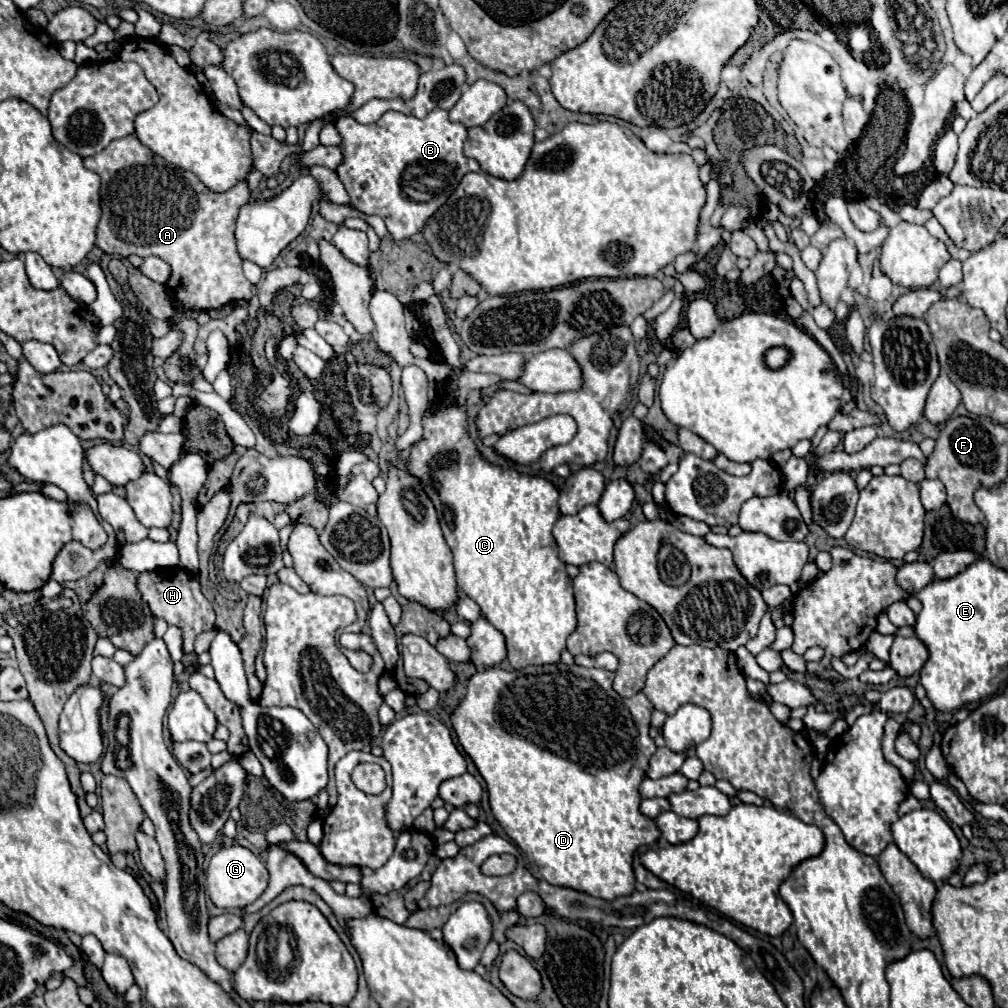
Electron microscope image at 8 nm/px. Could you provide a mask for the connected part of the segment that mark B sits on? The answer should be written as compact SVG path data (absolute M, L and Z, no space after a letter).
M434 109L424 119L386 111L372 125L340 117L334 125L342 137L338 147L344 157L344 163L336 169L338 179L344 183L356 209L384 219L394 241L420 233L434 211L458 187L460 179L470 171L480 171L478 161L462 153L466 127L448 121L448 111L444 109Z

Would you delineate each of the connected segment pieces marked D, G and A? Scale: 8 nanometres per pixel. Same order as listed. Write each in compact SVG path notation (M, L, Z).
M564 663L526 667L526 669L520 669L520 671L504 671L504 669L498 669L498 667L490 667L490 669L484 669L482 673L476 673L476 675L470 677L466 697L450 713L452 727L454 727L456 735L458 735L458 741L460 741L462 749L474 761L474 765L480 771L482 779L486 781L492 813L494 813L496 821L502 825L502 829L506 831L506 835L512 841L516 841L516 845L524 851L528 861L532 861L538 867L540 875L550 885L570 887L570 889L584 891L584 893L588 893L592 897L600 897L600 899L608 899L608 901L624 897L624 895L630 895L634 891L634 883L636 883L634 873L632 873L634 851L640 845L650 845L650 843L658 841L658 837L660 837L660 831L654 825L654 821L648 819L646 815L642 815L640 809L638 809L638 805L642 801L640 793L638 793L638 785L646 777L648 759L656 751L656 745L654 745L654 741L648 735L650 713L652 713L654 707L646 699L644 693L636 693L630 699L620 697L612 689L612 679L614 679L614 673L610 673L610 671L586 669L586 667L580 667L580 665L564 665Z
M242 845L222 847L208 863L206 869L206 895L220 909L242 909L254 903L268 887L268 871L264 861Z
M134 135L114 139L104 151L98 155L86 157L84 165L100 175L100 207L102 217L96 227L96 245L108 253L108 255L122 255L128 257L132 253L140 257L156 255L164 259L172 275L166 283L166 293L170 295L176 309L218 309L230 301L252 297L252 283L242 273L242 257L236 251L236 215L244 203L250 201L250 189L248 181L236 183L232 189L224 193L210 191L194 173L184 171L156 153L152 153L148 147L144 147Z

